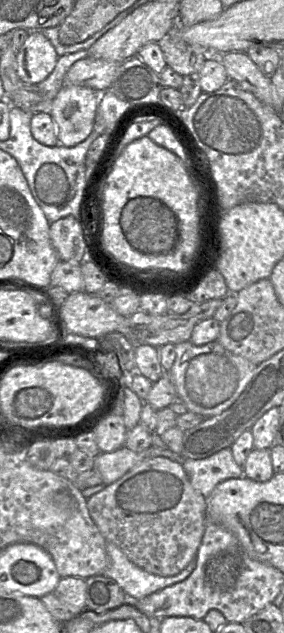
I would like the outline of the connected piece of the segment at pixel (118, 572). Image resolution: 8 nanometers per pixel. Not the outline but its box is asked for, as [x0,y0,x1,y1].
[103,543,197,602]

